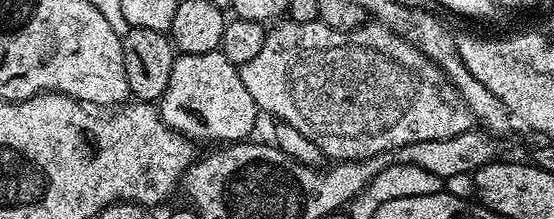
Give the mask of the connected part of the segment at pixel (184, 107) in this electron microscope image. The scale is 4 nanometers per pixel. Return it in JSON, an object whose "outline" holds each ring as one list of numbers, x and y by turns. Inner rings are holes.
{"outline":[[219,51,214,53,180,53,174,63,174,71,170,71,170,83,164,96,158,102,160,117,171,129,176,129,183,137,193,142,220,141,216,143,240,143,252,133,256,125,258,110,254,99,250,99,250,91,240,78,239,68,226,59]]}

